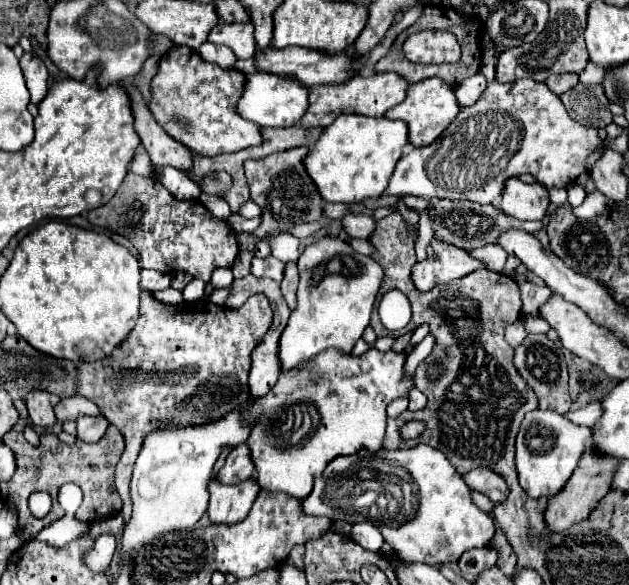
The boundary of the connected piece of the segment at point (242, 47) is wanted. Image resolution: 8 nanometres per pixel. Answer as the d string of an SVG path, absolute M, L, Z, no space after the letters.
M219 23L209 33L207 41L231 47L237 59L251 59L255 53L255 37L251 23Z

